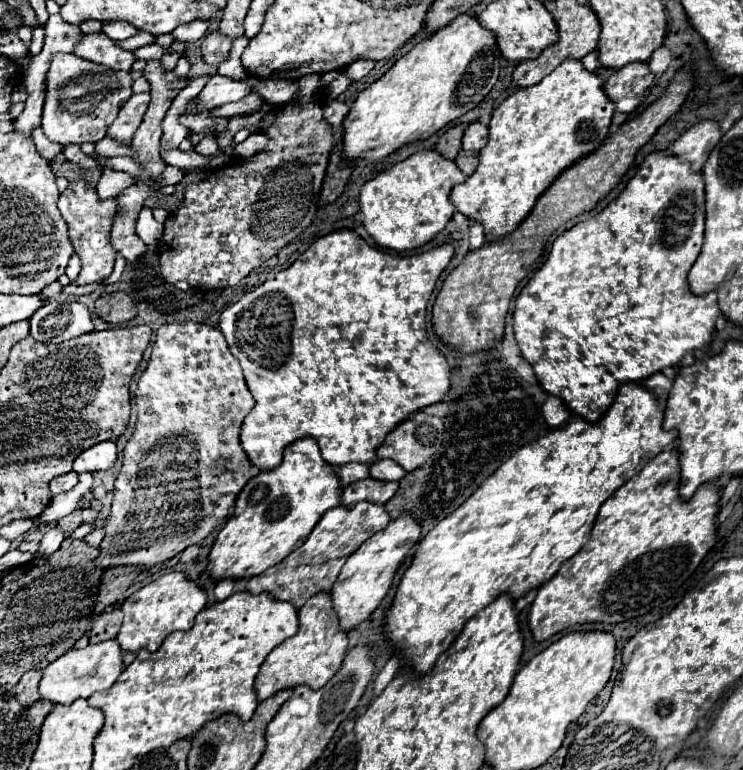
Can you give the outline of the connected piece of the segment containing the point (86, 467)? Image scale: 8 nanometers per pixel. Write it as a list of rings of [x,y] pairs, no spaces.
[[[98,442],[84,450],[74,460],[74,472],[96,472],[96,470],[108,470],[116,462],[116,444],[110,442]]]

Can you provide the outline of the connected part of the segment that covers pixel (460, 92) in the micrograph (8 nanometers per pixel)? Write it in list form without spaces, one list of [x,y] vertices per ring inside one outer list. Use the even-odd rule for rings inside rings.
[[[460,14],[448,26],[434,32],[428,40],[418,42],[406,56],[398,58],[380,80],[358,94],[354,106],[350,108],[350,114],[344,120],[344,156],[348,160],[366,158],[376,162],[398,150],[400,146],[428,138],[448,122],[460,118],[478,102],[482,102],[482,98],[492,90],[494,82],[498,80],[500,58],[502,54],[496,46],[494,34],[484,28],[474,14]]]

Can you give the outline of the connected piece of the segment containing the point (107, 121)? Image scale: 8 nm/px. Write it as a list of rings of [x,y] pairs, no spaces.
[[[54,54],[46,74],[46,102],[42,112],[46,138],[62,146],[98,142],[104,138],[106,128],[114,122],[122,104],[132,96],[132,82],[128,72],[114,72],[76,54]]]

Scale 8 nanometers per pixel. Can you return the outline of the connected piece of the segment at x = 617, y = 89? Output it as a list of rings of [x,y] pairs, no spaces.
[[[632,62],[620,68],[604,82],[604,90],[610,100],[616,104],[618,112],[634,112],[642,104],[642,96],[646,88],[654,82],[654,74],[650,72],[646,62]]]

